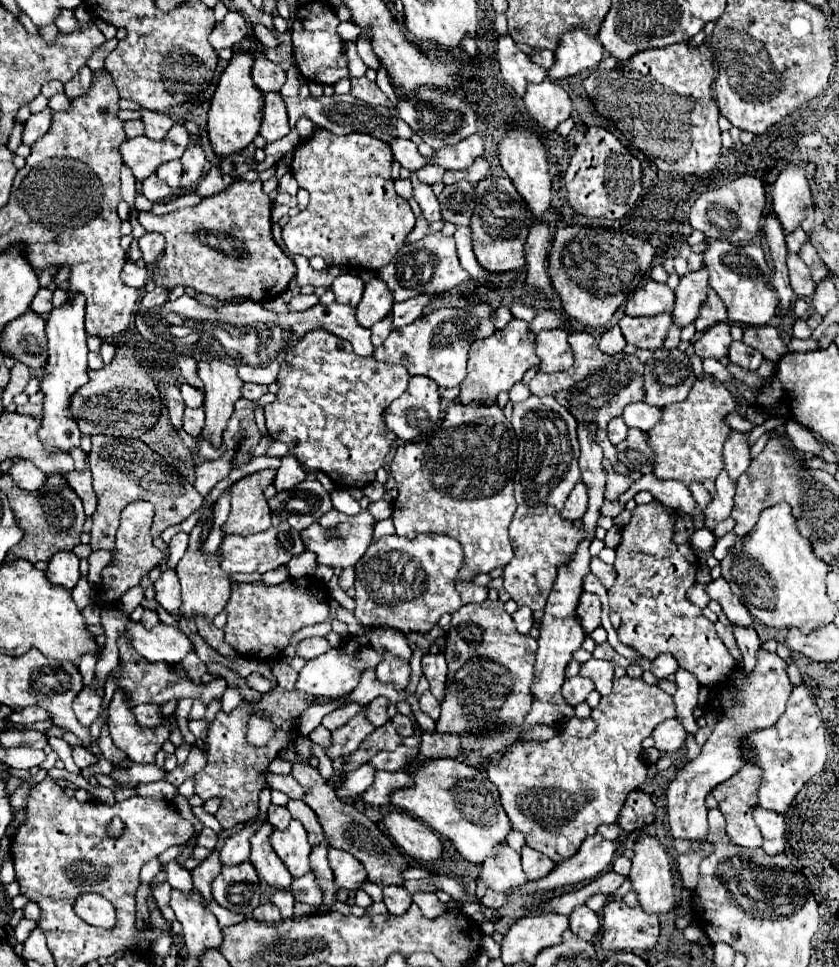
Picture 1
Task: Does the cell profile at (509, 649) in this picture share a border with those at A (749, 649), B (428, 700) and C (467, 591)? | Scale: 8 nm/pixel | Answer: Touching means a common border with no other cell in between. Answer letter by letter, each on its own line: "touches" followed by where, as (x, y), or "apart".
A: apart
B: touches (440, 711)
C: touches (476, 602)

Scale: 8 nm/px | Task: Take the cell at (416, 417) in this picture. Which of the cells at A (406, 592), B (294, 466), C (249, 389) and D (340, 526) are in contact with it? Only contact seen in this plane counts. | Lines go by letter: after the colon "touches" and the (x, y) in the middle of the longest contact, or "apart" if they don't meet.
A: apart
B: apart
C: apart
D: apart

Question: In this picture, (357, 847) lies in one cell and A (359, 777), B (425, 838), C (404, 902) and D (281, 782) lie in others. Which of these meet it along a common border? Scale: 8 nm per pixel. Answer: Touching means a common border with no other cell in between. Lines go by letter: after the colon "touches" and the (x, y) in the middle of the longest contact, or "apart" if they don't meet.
A: touches (336, 793)
B: touches (396, 846)
C: touches (391, 885)
D: touches (300, 784)

